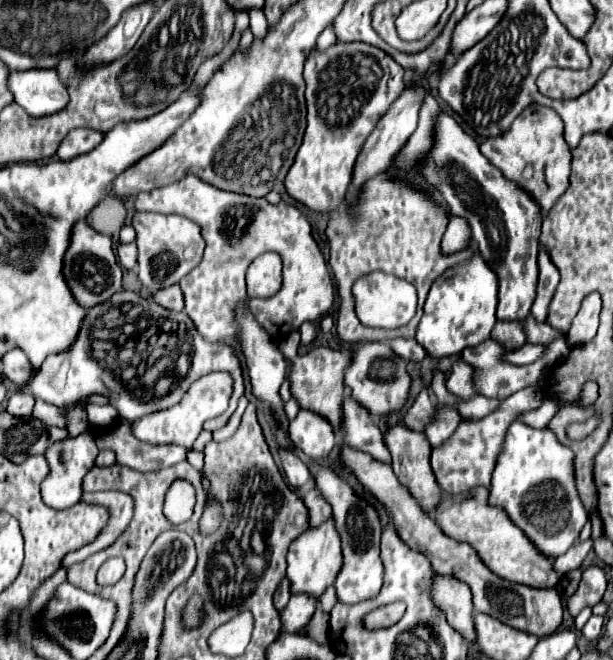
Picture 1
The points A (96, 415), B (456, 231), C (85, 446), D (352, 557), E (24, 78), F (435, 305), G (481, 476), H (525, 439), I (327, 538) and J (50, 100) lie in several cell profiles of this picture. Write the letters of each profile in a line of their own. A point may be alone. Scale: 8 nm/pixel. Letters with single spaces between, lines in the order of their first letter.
A
B
C
D
E J
F
G
H
I

